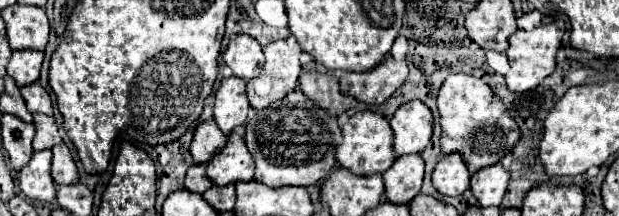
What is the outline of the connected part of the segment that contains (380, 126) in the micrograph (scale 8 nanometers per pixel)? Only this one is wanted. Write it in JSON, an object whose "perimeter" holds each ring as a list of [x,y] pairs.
{"perimeter":[[[359,111],[353,117],[349,117],[349,121],[343,125],[343,141],[337,145],[337,163],[343,169],[349,169],[355,175],[375,175],[375,173],[383,173],[393,161],[395,161],[395,153],[393,153],[393,131],[387,123],[387,119],[379,113],[373,111]]]}

